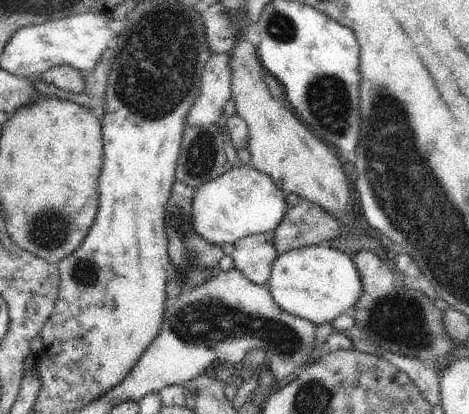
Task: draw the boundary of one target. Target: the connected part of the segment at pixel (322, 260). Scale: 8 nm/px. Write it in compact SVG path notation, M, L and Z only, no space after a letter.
M324 243L280 254L272 264L267 286L282 310L316 324L317 328L325 323L330 326L338 316L352 313L362 296L361 277L353 256Z

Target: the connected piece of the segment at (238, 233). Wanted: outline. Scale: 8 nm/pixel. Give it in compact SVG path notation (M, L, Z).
M254 164L228 167L216 180L196 188L192 202L192 230L200 234L210 245L236 244L248 236L277 230L288 212L286 194L264 172L258 172Z

